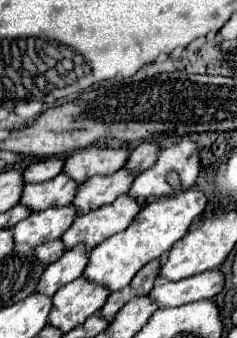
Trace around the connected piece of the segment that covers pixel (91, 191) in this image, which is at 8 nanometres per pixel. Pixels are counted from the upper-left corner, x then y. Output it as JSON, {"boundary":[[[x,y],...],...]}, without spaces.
{"boundary":[[[124,169],[108,177],[98,177],[98,175],[90,177],[86,183],[78,187],[72,205],[74,209],[78,209],[78,215],[90,209],[98,209],[102,205],[110,205],[116,197],[128,193],[132,181],[134,181],[134,175],[130,175]]]}

